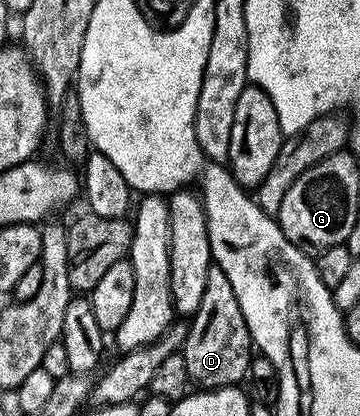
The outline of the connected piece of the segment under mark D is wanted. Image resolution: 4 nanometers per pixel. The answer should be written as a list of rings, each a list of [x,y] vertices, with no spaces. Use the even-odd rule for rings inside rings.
[[[212,265],[207,271],[207,288],[203,291],[203,300],[199,302],[199,311],[195,311],[188,326],[189,334],[183,354],[190,382],[201,391],[240,386],[248,378],[255,346],[243,319],[243,311],[239,311],[239,299],[235,299],[235,291],[218,265]]]

